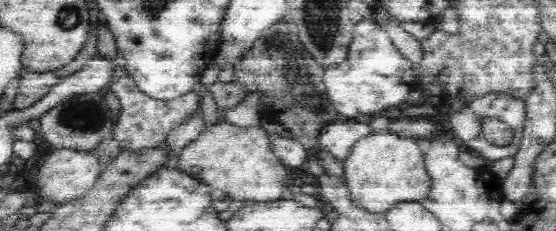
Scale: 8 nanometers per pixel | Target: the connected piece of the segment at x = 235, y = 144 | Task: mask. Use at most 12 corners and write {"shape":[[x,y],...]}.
{"shape":[[218,120],[178,170],[234,201],[282,199],[286,167],[262,126]]}

